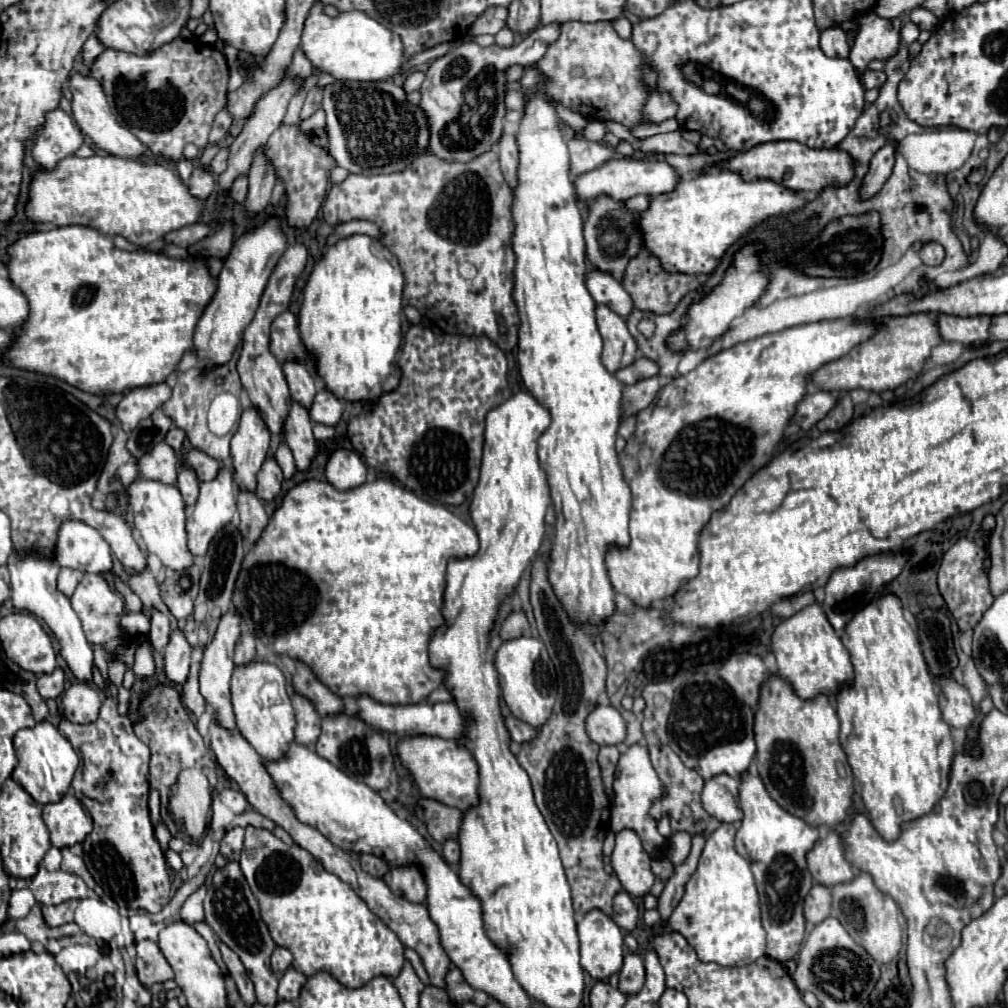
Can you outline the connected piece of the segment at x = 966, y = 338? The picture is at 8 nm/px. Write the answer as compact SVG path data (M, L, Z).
M937 315L935 319L941 339L943 341L957 341L957 343L985 343L987 341L987 329L991 323L991 317L987 315L975 315L975 317L957 317L957 315Z

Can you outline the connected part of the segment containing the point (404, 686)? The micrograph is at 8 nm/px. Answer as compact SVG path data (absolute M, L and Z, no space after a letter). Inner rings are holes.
M307 479L295 487L291 487L281 505L273 511L269 525L261 533L261 537L251 545L247 555L243 557L239 577L235 581L235 591L233 591L233 609L237 615L243 619L243 631L255 635L261 639L269 649L273 649L279 655L289 655L295 661L305 663L311 667L315 677L329 687L335 695L341 697L361 697L369 695L377 703L387 703L387 705L407 705L407 703L421 703L427 699L431 691L441 687L443 683L443 671L433 669L429 665L427 657L427 647L433 631L443 625L443 615L441 615L441 605L443 605L443 591L445 591L445 569L449 559L453 557L471 557L479 551L479 539L473 527L469 527L465 521L455 517L447 507L439 503L429 503L419 499L415 493L403 489L391 479L377 479L373 483L363 483L355 489L339 491L327 481L317 481L317 479Z

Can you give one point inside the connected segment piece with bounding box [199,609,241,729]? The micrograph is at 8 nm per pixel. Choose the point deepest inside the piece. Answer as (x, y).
(217, 666)

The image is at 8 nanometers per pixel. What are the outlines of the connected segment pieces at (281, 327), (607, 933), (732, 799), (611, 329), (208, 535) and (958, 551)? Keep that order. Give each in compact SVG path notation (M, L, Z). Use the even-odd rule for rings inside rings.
M291 311L281 313L281 317L277 317L271 323L271 335L269 335L269 349L271 353L277 357L279 363L287 361L287 359L299 359L299 361L311 361L309 353L305 351L301 339L299 339L299 331L297 331L297 319Z
M593 909L577 923L581 967L597 981L607 981L623 965L623 933L617 923Z
M727 773L715 775L705 781L705 787L701 791L701 803L703 809L725 823L737 823L743 819L743 813L739 809L739 781Z
M597 305L595 313L597 327L603 337L603 365L607 371L615 373L619 367L633 363L637 355L637 345L623 317L607 309L607 305Z
M221 465L219 473L215 479L211 481L203 481L199 485L199 499L193 507L193 511L187 515L187 521L185 521L185 531L187 531L187 547L189 551L195 555L195 557L203 557L207 553L207 547L211 543L211 539L215 537L215 533L227 525L227 521L233 519L233 513L237 511L237 505L235 505L235 489L233 489L233 477L231 477L231 471Z
M961 537L945 555L943 555L943 563L939 567L939 591L949 607L949 611L953 613L953 617L957 619L961 629L971 629L979 623L979 619L983 617L983 613L991 607L993 603L993 593L989 589L989 579L983 567L985 561L985 549L979 547L973 539Z

